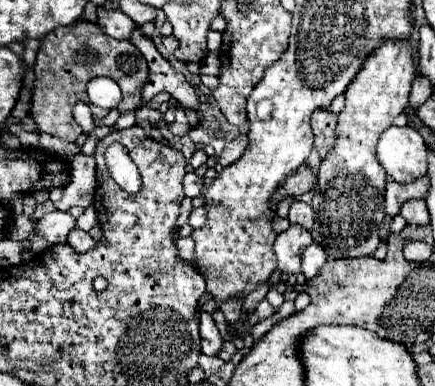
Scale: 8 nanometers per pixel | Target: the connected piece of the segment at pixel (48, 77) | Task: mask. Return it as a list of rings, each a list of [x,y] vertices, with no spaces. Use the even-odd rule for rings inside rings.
[[[78,20],[76,24],[56,28],[42,38],[34,74],[36,84],[30,116],[38,124],[38,130],[50,136],[58,136],[66,142],[76,142],[76,138],[82,134],[82,128],[76,124],[72,108],[78,102],[90,104],[86,84],[96,76],[112,78],[118,86],[124,86],[124,112],[130,112],[142,106],[142,88],[148,82],[148,64],[132,42],[112,40],[100,30],[100,26],[86,20]]]

